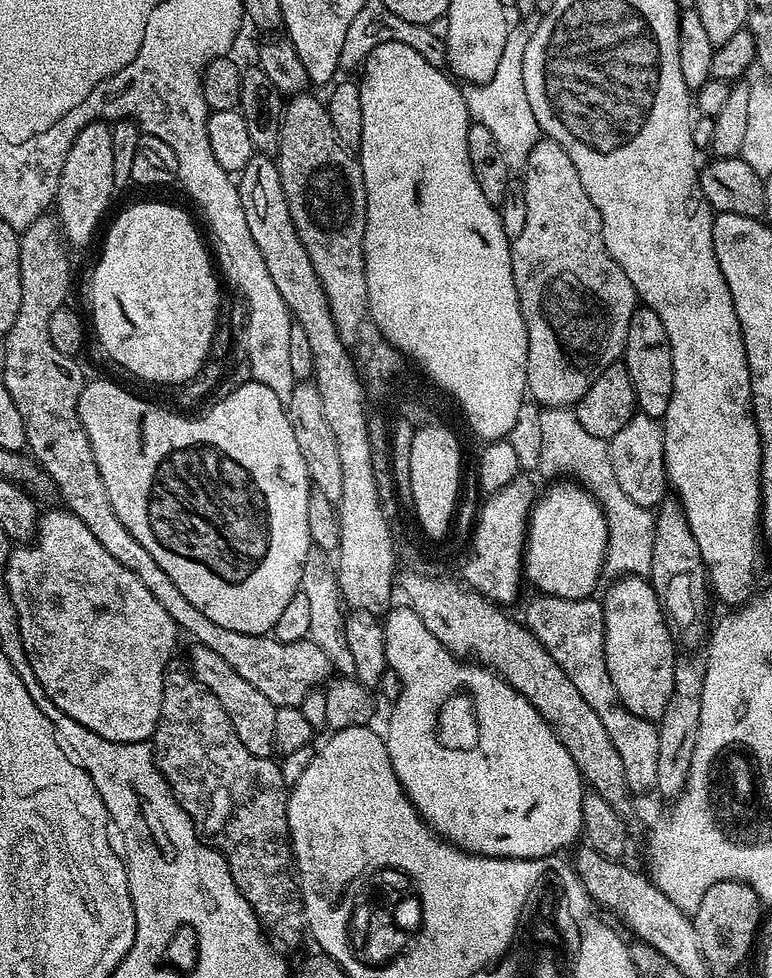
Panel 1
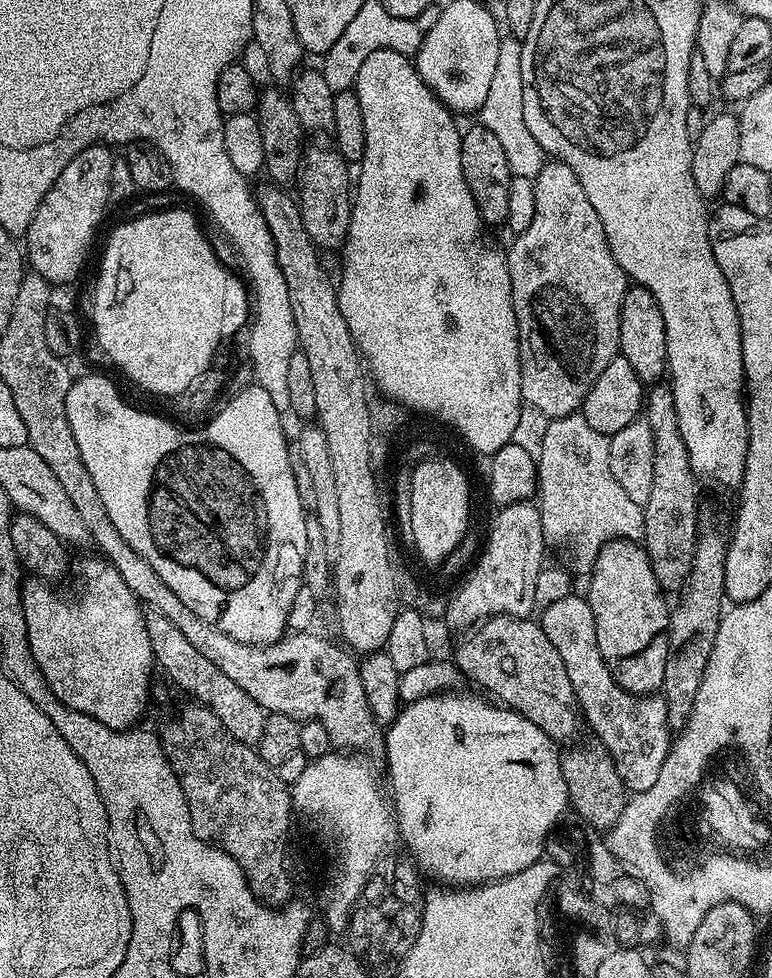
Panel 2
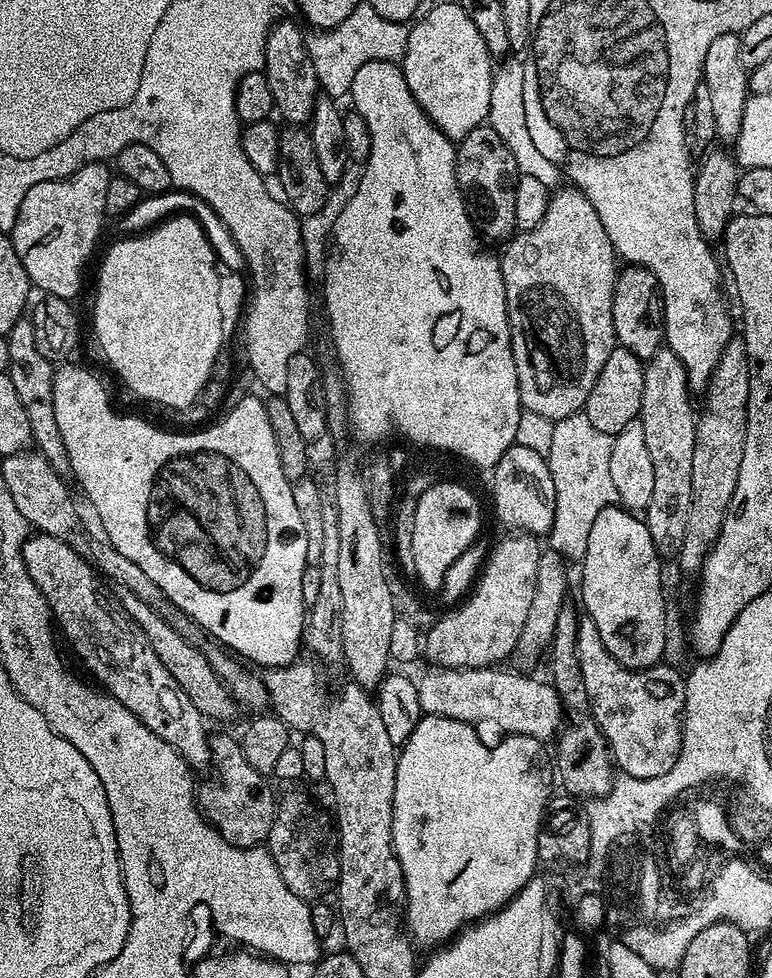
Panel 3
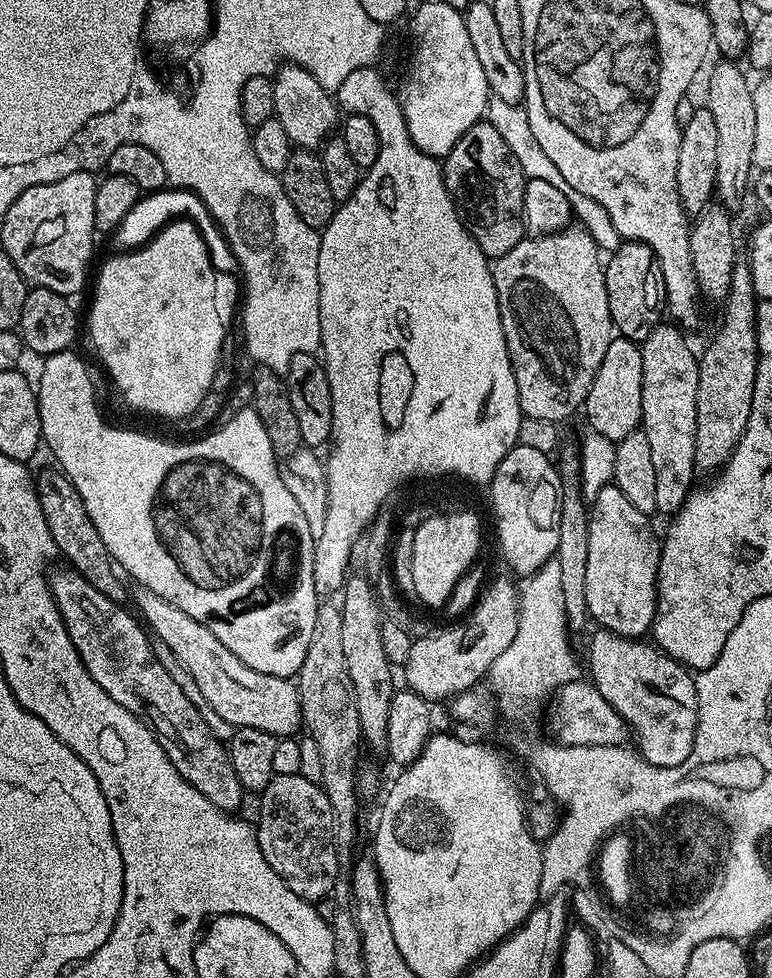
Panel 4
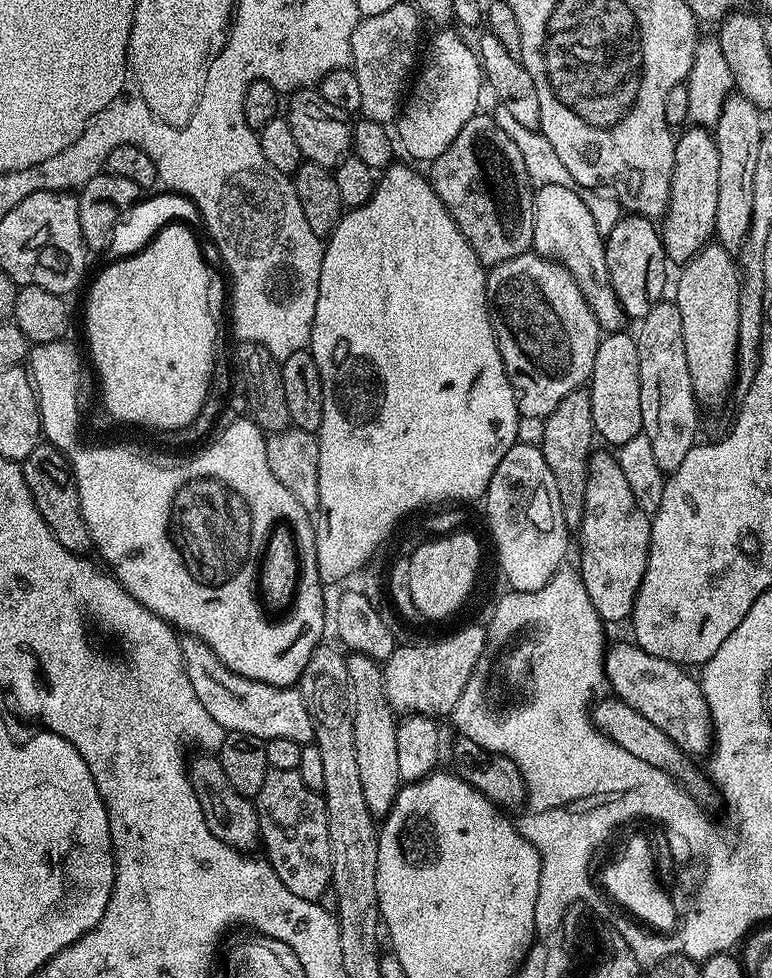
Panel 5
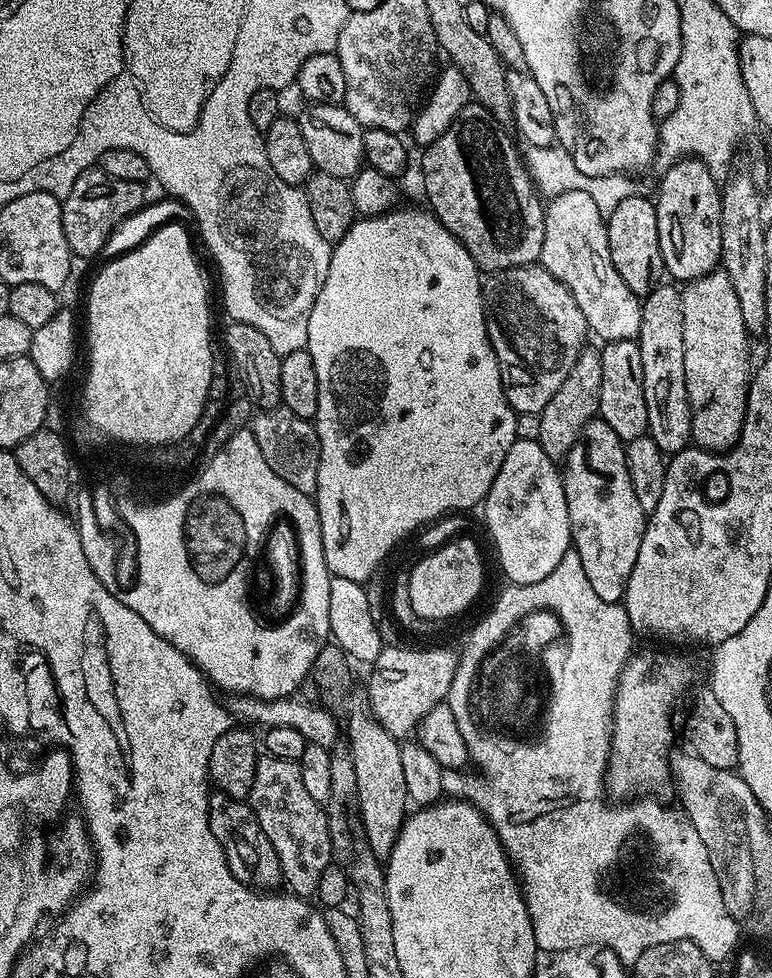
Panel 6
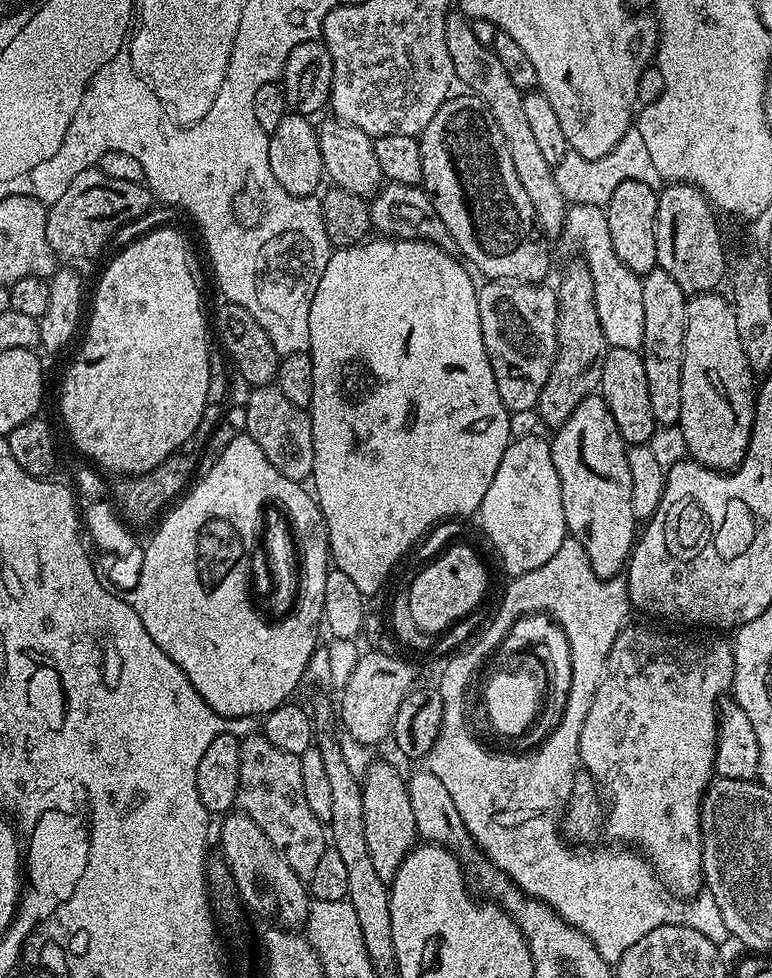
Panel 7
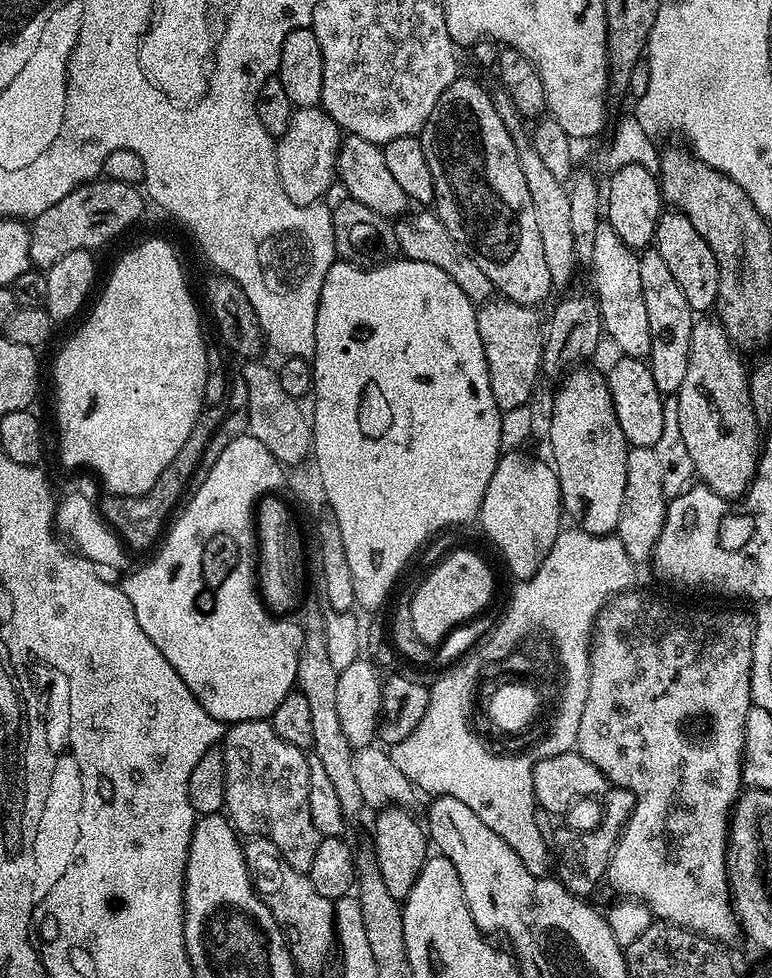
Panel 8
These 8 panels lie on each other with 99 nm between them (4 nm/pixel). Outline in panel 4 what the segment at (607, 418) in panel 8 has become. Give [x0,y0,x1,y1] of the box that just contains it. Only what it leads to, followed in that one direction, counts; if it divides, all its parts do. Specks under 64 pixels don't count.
[586,483,660,638]

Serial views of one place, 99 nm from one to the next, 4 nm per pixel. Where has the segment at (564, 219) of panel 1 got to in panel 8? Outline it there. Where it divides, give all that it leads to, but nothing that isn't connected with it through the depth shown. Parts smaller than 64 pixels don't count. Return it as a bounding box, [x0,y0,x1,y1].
[477,298,546,412]

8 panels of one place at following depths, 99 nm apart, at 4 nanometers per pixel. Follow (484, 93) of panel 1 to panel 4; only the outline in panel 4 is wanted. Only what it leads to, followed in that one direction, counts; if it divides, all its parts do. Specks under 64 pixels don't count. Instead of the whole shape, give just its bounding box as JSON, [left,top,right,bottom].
[486,98,622,254]

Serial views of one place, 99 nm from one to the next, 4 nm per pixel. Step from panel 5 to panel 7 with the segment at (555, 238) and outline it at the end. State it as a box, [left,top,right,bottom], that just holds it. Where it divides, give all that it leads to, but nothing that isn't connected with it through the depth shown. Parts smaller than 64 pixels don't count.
[564,205,646,352]

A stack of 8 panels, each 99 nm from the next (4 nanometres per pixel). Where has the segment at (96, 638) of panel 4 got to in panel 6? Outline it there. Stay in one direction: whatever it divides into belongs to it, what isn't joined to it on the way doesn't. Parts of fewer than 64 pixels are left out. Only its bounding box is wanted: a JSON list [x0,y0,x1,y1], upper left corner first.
[208,794,281,890]

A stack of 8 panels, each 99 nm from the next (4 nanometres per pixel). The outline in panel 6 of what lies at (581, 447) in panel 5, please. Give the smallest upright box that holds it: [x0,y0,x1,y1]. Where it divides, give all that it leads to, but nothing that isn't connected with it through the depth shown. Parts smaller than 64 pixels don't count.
[538,346,602,462]

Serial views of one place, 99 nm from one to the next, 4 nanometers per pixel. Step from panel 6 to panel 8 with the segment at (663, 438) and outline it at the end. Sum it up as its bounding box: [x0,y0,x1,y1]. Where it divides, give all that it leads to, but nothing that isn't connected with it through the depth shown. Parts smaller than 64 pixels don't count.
[638,246,694,394]

